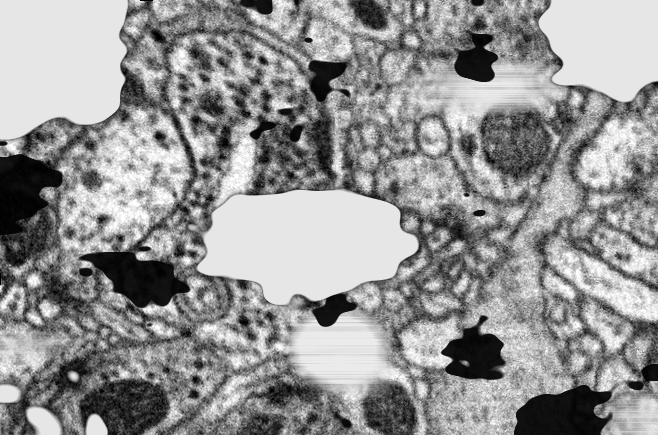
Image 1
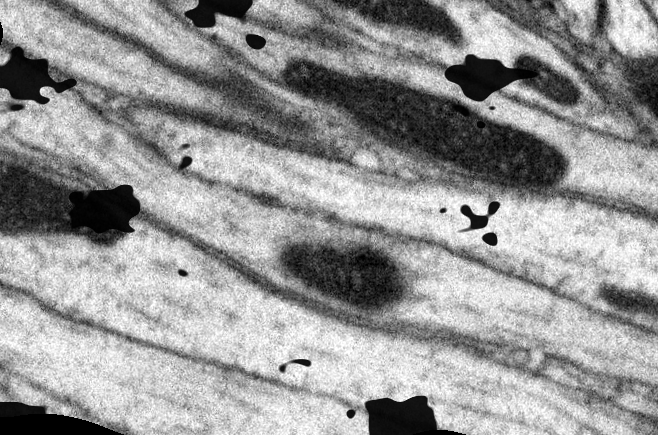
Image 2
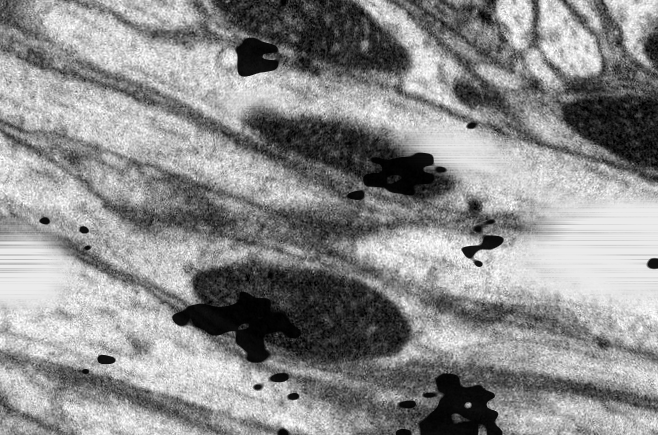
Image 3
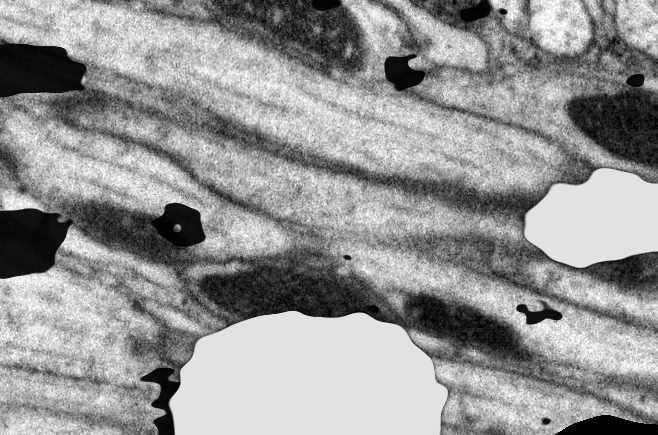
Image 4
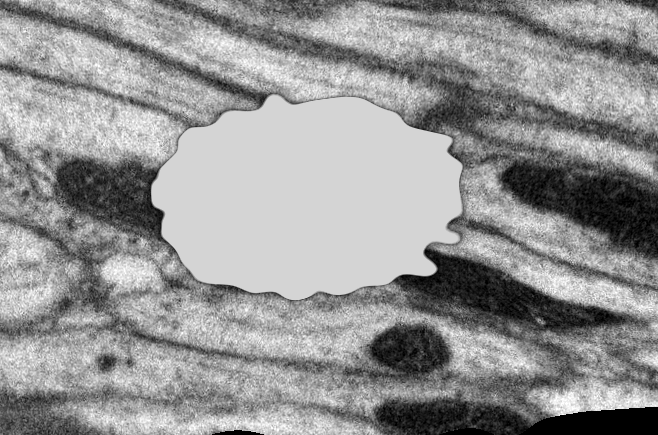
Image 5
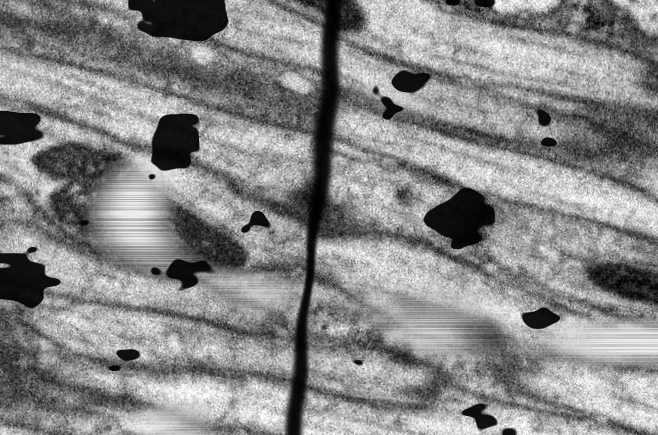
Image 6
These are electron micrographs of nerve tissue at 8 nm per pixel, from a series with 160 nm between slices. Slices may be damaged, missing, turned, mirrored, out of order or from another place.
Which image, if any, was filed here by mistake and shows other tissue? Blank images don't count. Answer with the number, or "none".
1

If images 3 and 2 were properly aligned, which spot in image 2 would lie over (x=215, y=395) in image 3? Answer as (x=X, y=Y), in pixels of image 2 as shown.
(x=258, y=356)

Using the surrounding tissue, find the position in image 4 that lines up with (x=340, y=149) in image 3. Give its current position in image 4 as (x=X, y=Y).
(x=347, y=147)

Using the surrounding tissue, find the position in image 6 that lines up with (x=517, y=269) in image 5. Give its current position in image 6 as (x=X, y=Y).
(x=508, y=303)

